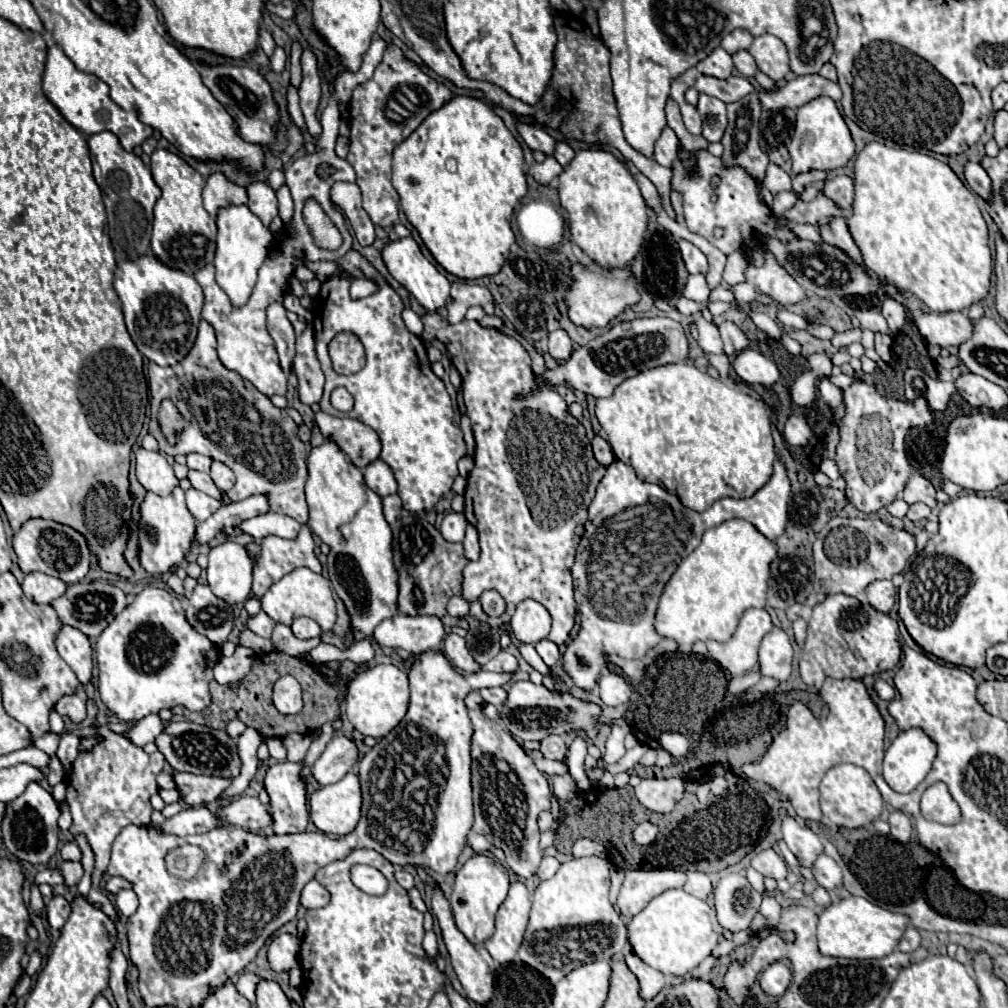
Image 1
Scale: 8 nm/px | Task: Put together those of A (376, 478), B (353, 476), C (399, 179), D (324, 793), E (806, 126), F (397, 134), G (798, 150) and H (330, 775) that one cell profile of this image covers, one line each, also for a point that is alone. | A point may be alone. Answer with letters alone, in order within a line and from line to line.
A
B
C
D
E G
F
H

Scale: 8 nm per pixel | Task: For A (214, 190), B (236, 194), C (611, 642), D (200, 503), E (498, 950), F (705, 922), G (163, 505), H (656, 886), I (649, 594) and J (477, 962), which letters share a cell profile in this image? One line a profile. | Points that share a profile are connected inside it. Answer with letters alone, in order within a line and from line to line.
A B
C I
D
E
F
G
H
J

